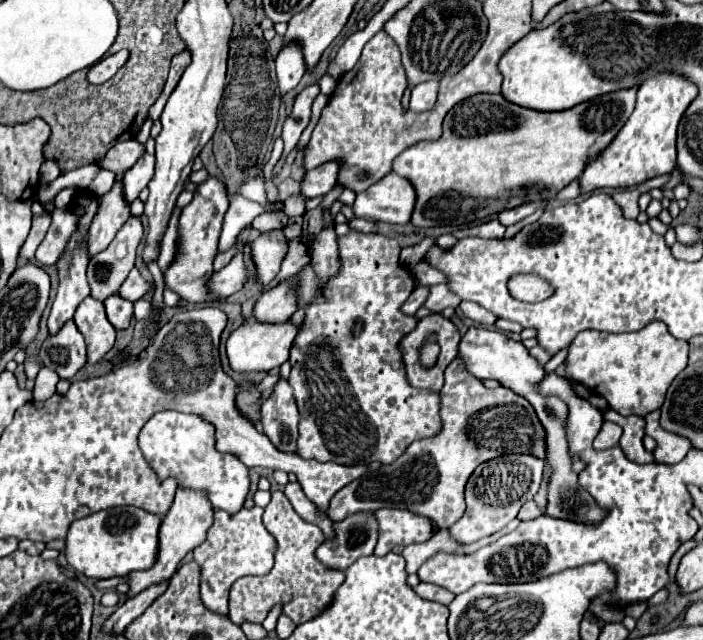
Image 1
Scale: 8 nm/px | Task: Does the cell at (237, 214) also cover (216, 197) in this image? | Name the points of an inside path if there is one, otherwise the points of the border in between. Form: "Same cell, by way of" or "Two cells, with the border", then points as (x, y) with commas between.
Two cells, with the border (219, 252), (218, 239), (222, 230), (224, 215), (226, 214), (226, 211), (229, 207), (229, 199), (227, 196), (228, 193)

